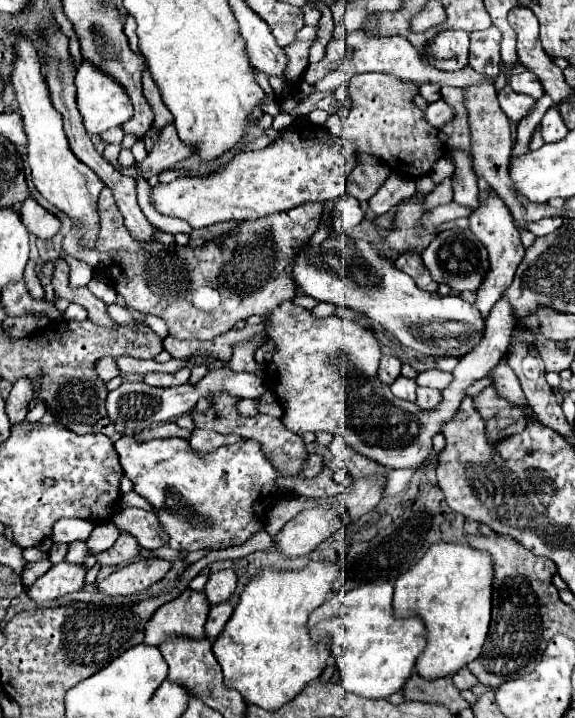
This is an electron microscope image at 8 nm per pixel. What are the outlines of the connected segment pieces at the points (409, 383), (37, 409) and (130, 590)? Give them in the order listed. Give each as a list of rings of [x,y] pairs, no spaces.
[[[398,376],[398,380],[396,380],[390,388],[392,388],[392,394],[394,394],[396,398],[410,400],[410,402],[414,402],[414,400],[416,400],[416,382],[414,382],[414,380],[410,380],[410,378]]]
[[[39,401],[37,405],[29,410],[24,422],[34,423],[39,421],[48,411],[44,401]]]
[[[142,558],[112,572],[106,580],[98,582],[98,588],[106,594],[138,594],[154,582],[162,580],[170,568],[172,560]]]

